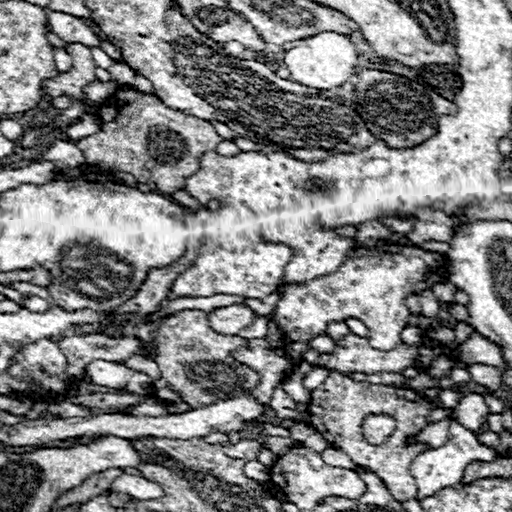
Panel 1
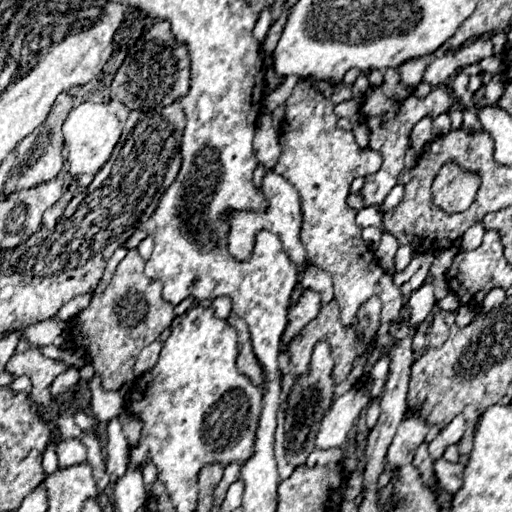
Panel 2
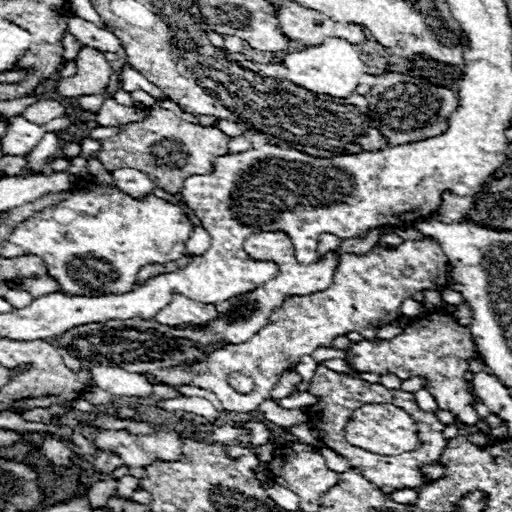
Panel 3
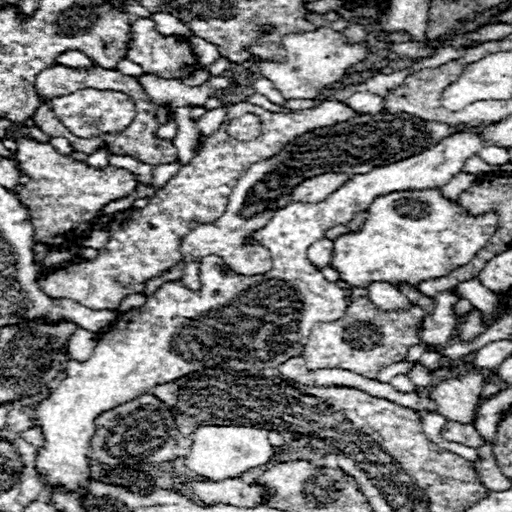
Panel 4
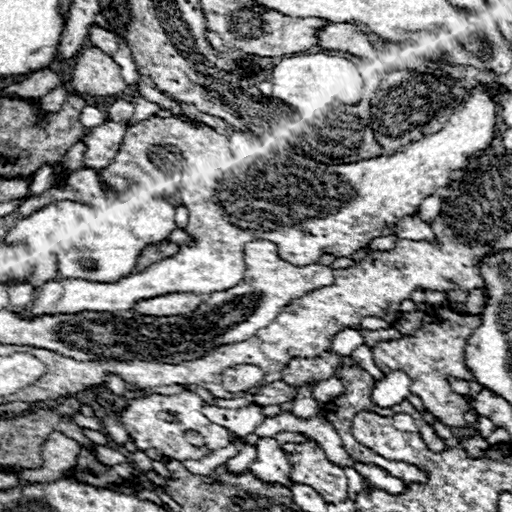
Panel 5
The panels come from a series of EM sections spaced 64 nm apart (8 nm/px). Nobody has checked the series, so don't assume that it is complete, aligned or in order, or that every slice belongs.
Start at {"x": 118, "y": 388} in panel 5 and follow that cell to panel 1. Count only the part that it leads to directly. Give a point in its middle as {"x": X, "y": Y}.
{"x": 111, "y": 375}

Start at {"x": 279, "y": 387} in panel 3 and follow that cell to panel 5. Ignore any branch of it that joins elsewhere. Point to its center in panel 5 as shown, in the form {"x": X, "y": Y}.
{"x": 278, "y": 392}

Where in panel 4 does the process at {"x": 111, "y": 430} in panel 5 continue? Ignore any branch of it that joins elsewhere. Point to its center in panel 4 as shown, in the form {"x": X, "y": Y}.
{"x": 355, "y": 32}

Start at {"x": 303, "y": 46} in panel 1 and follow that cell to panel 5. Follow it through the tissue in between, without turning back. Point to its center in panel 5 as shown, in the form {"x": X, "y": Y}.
{"x": 320, "y": 83}

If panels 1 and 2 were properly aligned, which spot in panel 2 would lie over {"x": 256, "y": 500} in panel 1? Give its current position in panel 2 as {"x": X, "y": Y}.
{"x": 489, "y": 327}

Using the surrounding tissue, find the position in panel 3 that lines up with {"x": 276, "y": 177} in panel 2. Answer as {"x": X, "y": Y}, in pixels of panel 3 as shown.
{"x": 337, "y": 254}

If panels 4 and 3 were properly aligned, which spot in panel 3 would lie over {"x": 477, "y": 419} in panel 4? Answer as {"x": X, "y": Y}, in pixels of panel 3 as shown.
{"x": 74, "y": 50}

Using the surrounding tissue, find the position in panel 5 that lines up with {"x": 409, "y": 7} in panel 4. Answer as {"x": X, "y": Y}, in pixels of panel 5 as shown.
{"x": 64, "y": 456}

